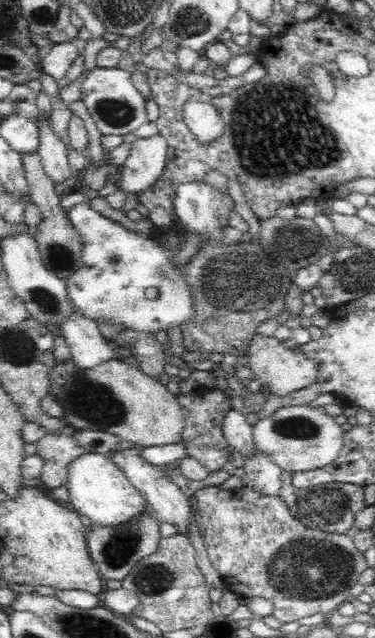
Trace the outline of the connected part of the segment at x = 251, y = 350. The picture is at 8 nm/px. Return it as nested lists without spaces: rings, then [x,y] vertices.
[[[255,334],[246,349],[246,361],[244,364],[254,372],[254,378],[261,383],[261,387],[267,386],[269,392],[284,396],[309,387],[317,377],[315,361],[295,353],[295,350],[285,347],[283,342],[275,336],[263,336]]]

